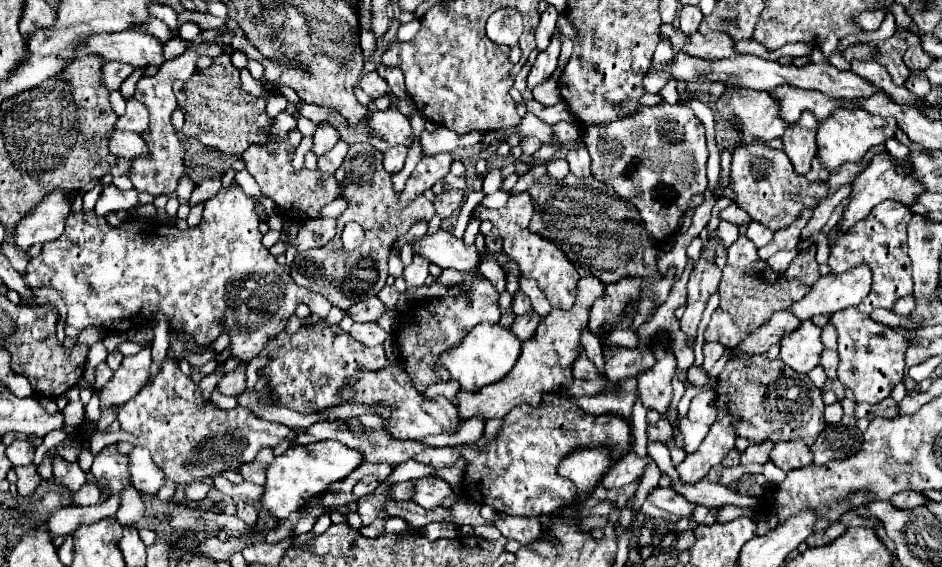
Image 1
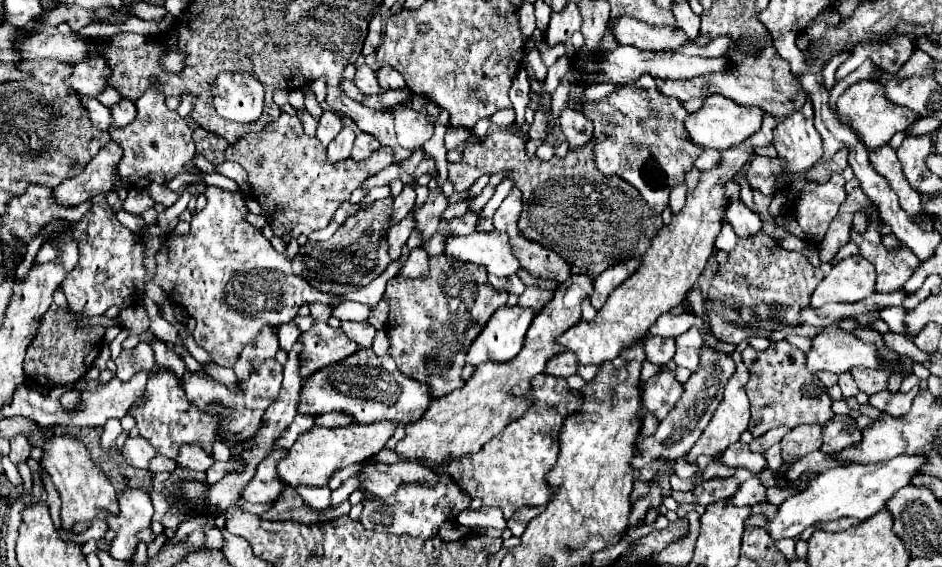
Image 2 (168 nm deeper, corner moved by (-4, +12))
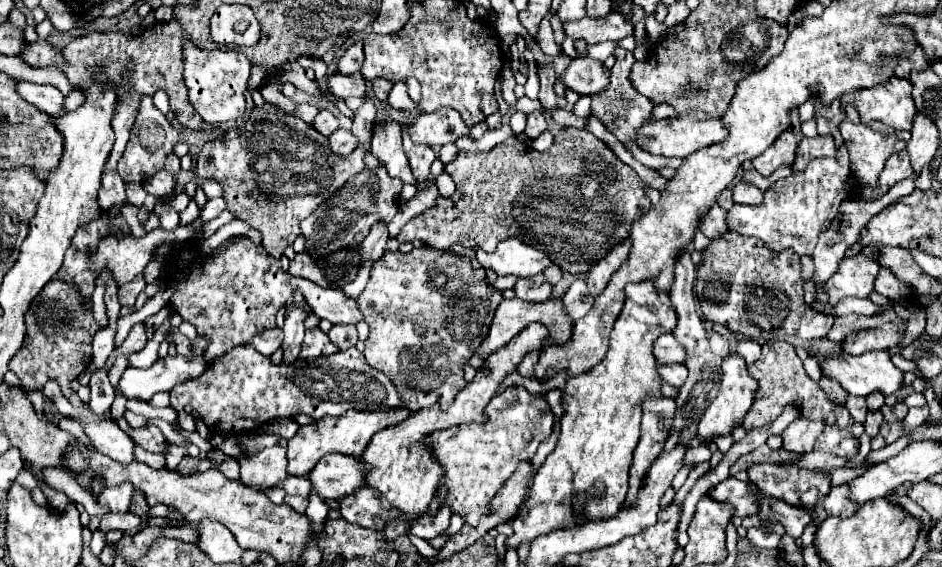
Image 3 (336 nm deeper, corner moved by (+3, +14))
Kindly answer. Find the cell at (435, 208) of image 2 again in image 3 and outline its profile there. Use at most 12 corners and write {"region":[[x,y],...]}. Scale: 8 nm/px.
{"region":[[402,126],[404,152],[410,160],[416,188],[422,192],[436,154],[430,146],[414,144]]}

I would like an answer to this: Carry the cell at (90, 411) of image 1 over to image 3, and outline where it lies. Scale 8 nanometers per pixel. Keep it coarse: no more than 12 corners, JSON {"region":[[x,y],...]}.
{"region":[[143,323],[132,327],[123,344],[115,348],[106,364],[110,370],[116,356],[137,352],[147,342]]}

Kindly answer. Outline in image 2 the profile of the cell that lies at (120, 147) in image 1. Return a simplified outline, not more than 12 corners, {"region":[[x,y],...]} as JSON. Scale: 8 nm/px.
{"region":[[77,96],[91,124],[109,130],[111,112],[93,96]]}

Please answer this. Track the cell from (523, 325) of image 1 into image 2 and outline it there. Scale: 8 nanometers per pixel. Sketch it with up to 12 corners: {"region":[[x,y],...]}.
{"region":[[525,288],[519,296],[519,306],[539,312],[551,290]]}

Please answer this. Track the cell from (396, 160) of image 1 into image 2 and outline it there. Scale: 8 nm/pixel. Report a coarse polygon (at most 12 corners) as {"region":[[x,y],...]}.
{"region":[[283,112],[225,150],[249,174],[267,224],[289,244],[325,228],[381,146],[329,162]]}

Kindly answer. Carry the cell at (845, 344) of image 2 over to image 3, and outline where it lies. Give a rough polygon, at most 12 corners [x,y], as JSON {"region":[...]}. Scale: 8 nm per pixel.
{"region":[[842,350],[820,360],[826,376],[848,394],[886,396],[904,372],[888,350],[860,356]]}

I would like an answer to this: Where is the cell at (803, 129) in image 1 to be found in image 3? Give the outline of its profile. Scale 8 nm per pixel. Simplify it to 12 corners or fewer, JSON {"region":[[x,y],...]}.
{"region":[[800,126],[784,130],[764,154],[752,160],[762,176],[794,164]]}

